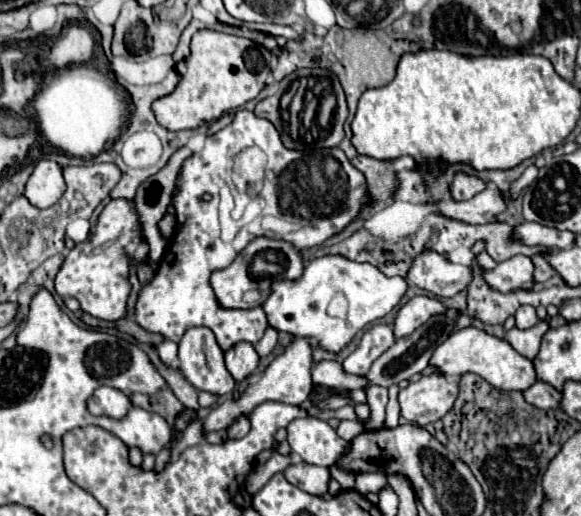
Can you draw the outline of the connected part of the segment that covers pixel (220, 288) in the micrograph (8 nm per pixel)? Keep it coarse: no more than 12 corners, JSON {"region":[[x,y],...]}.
{"region":[[273,238],[251,240],[229,268],[211,276],[221,306],[253,308],[245,292],[299,278],[299,250]]}

